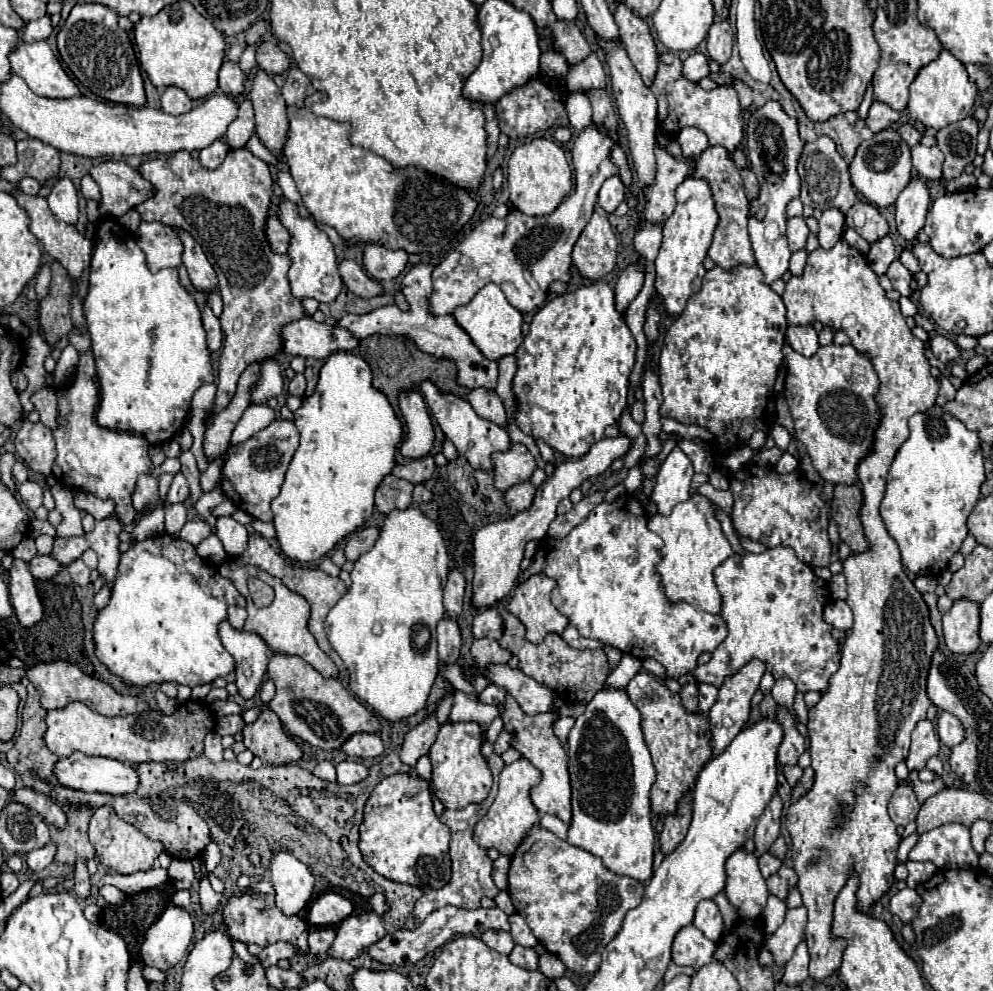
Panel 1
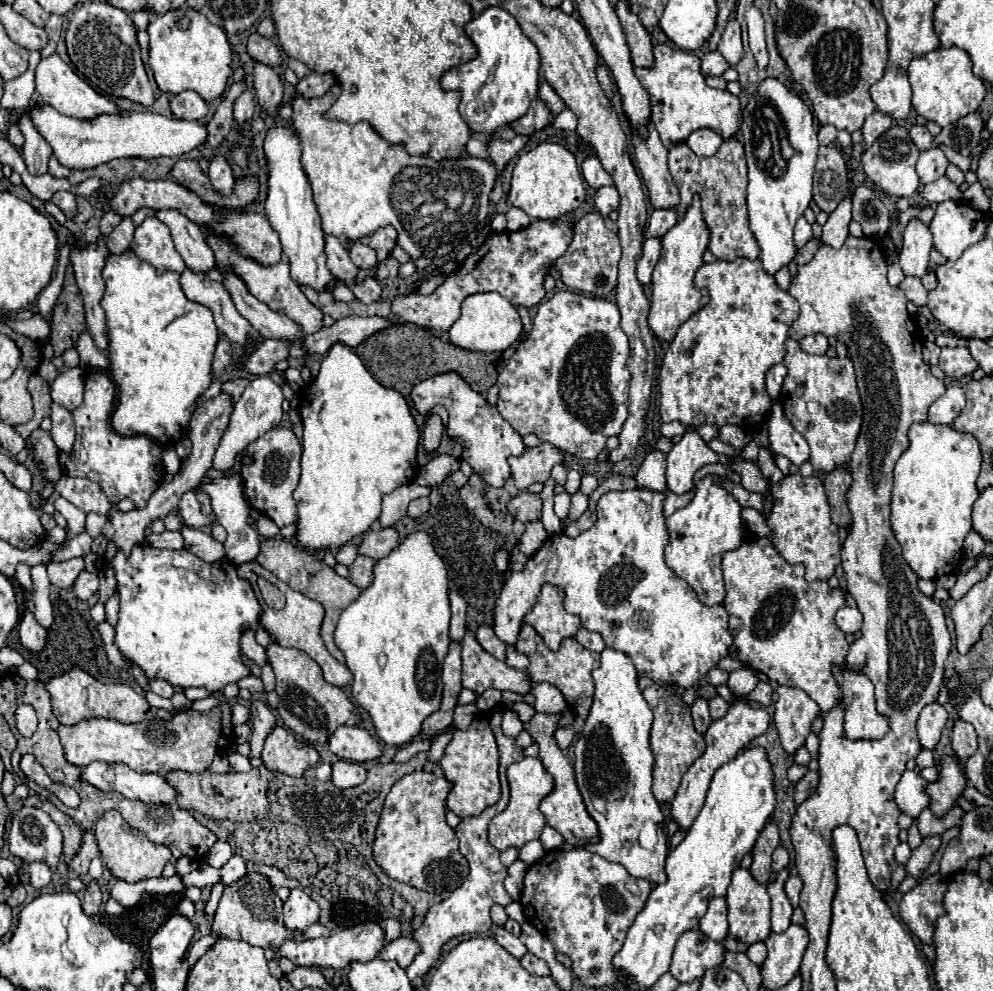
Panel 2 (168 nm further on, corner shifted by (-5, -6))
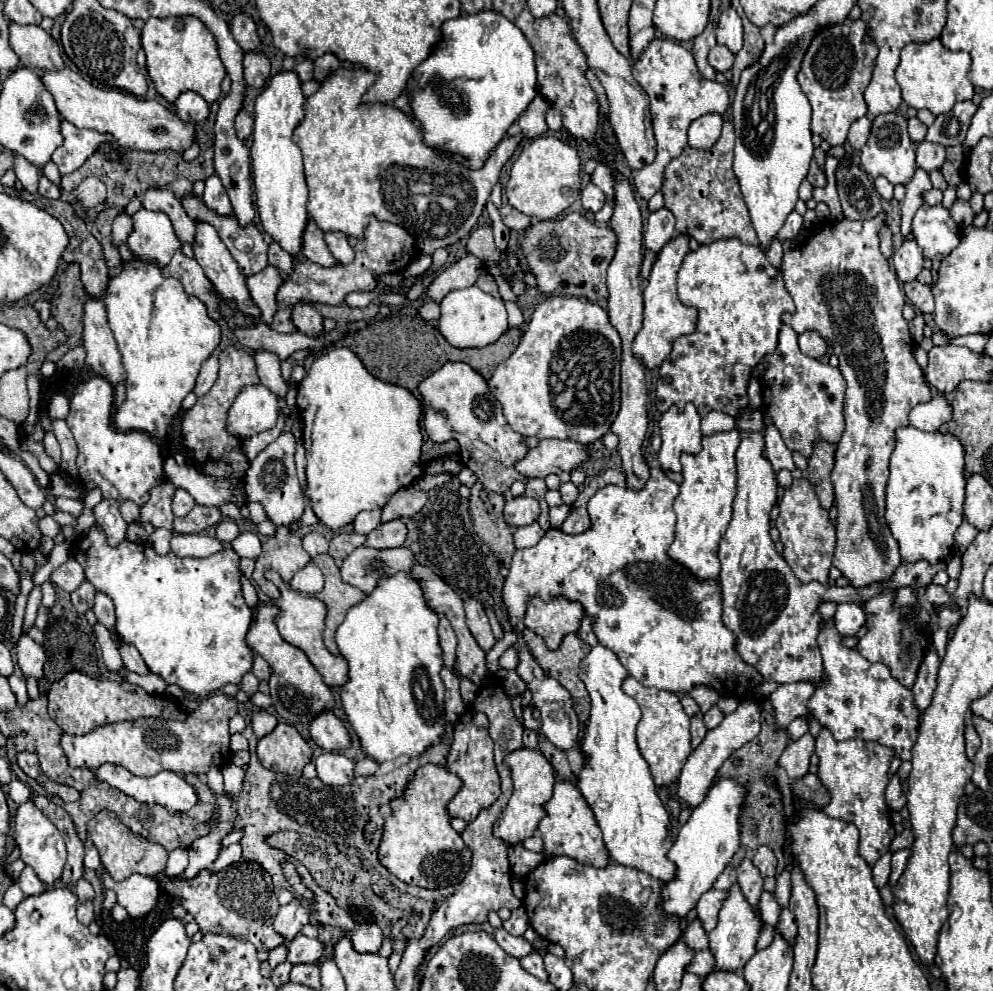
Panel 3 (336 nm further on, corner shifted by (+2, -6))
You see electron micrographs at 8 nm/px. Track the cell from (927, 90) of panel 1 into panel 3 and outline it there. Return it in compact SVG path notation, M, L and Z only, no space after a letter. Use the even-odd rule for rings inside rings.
M940 38L930 42L910 42L902 48L902 62L896 70L896 80L902 88L902 98L908 106L916 110L928 108L934 116L948 112L956 102L970 100L974 96L974 86L968 80L970 72L970 54L952 52L944 48Z

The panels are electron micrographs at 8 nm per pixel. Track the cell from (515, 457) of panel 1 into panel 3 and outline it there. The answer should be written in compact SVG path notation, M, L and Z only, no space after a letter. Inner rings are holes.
M570 438L566 440L540 440L540 444L536 448L530 448L526 458L522 458L520 462L516 462L516 470L520 474L524 474L526 478L546 478L548 474L562 474L562 472L572 472L574 468L578 468L582 462L586 462L592 456L592 446L584 446L580 442L574 442Z

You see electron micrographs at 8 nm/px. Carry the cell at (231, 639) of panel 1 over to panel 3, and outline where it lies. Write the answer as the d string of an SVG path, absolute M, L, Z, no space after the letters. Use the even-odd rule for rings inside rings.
M260 710L260 712L252 714L252 728L254 728L256 738L264 738L266 734L270 734L276 728L276 724L278 724L276 716L268 714L266 710Z

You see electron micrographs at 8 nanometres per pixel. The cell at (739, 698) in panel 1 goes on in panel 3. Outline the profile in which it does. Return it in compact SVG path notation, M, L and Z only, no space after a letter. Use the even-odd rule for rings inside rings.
M746 700L746 702L740 702L736 712L728 714L718 728L714 730L708 730L704 742L688 756L684 768L682 768L682 774L678 778L678 798L688 804L688 806L698 806L704 798L706 798L706 792L710 790L712 782L714 782L714 776L716 776L716 770L722 766L722 762L740 746L744 746L748 740L756 738L760 732L760 706L754 702L754 700Z

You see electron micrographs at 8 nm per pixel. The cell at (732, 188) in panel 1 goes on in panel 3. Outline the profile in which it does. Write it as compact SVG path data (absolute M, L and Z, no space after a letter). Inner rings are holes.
M724 120L722 134L718 142L708 150L696 150L686 146L684 152L666 166L666 180L662 186L664 206L676 218L675 228L679 233L687 233L700 244L720 238L740 238L744 244L758 246L756 230L750 222L750 214L740 192L738 180L732 172L734 158L734 128L730 120Z

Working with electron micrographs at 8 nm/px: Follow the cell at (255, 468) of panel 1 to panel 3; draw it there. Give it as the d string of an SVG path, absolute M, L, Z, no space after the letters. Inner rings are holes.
M282 432L276 442L268 444L250 464L244 486L246 496L250 502L260 502L268 514L268 518L276 526L292 524L296 518L302 516L306 508L306 496L300 488L300 482L296 478L296 466L294 466L294 452L296 452L296 440L292 432Z

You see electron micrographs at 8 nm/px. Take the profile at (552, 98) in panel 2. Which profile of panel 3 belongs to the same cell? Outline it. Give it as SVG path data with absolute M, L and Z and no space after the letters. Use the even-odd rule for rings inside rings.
M340 68L320 86L320 90L314 96L306 100L306 118L294 130L292 140L298 144L304 156L306 184L310 192L308 214L314 218L320 230L324 232L338 230L358 240L364 238L364 228L368 226L370 216L376 216L378 220L408 228L408 232L416 236L418 250L422 254L432 254L436 248L446 248L472 232L490 198L492 186L498 182L504 164L510 160L520 140L532 136L538 138L548 130L548 126L544 124L544 108L548 108L548 102L542 96L536 96L526 108L524 116L520 116L522 132L518 136L506 136L496 146L492 156L486 160L484 168L468 170L460 162L454 162L456 158L448 158L440 154L436 156L436 150L424 144L422 132L418 124L412 120L412 116L404 114L392 104L362 102L362 96L376 82L376 78L378 78L376 72L364 68L360 70Z

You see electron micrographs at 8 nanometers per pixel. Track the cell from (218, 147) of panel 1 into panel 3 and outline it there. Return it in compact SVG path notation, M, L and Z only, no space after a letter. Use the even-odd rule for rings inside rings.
M216 174L206 180L206 190L204 190L202 202L208 208L212 208L216 214L220 214L220 216L230 216L232 214L232 206L230 206L230 200L228 200L228 194L226 194L226 190L220 184L220 178Z

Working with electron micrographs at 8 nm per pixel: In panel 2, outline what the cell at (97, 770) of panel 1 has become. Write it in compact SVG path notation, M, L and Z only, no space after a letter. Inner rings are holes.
M91 762L81 772L81 780L101 792L119 792L129 800L167 804L175 800L175 790L163 780L163 774L139 774L125 764Z

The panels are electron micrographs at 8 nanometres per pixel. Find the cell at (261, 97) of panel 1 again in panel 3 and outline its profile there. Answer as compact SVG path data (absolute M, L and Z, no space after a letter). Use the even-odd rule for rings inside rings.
M246 52L244 54L244 82L254 88L262 88L270 78L270 62L264 52Z

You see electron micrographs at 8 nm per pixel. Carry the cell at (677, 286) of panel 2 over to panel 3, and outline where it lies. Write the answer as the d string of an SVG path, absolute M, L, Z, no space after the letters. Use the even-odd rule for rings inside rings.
M680 234L672 242L668 242L660 250L658 260L652 266L648 284L644 288L644 324L642 324L640 332L636 334L632 352L638 360L642 360L642 364L646 368L658 368L664 362L664 358L670 354L672 342L678 336L692 334L696 330L698 312L694 308L684 306L678 300L678 294L676 294L676 274L678 274L678 268L680 268L682 260L688 252L690 252L690 248L688 248L688 236L686 234Z

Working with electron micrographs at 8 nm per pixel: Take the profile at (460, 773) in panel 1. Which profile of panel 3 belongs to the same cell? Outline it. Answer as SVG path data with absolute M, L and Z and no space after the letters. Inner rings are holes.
M464 712L464 716L454 726L454 742L448 754L446 768L460 776L462 788L450 800L448 812L452 818L462 818L466 822L476 820L480 810L490 808L500 796L500 776L494 764L494 742L488 736L488 718L484 712Z

